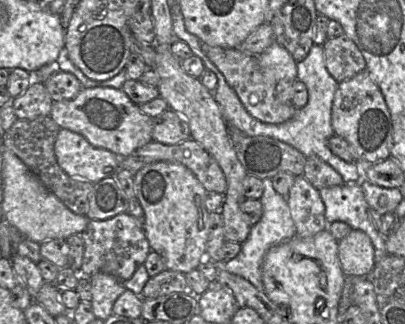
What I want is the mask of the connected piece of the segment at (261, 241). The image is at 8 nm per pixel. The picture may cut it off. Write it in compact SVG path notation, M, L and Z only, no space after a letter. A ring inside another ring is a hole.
M272 178L263 179L264 191L259 199L263 213L261 219L251 227L247 239L241 244L240 252L227 262L217 263L218 271L223 269L231 274L248 280L256 289L264 291L262 281L262 264L266 253L274 246L296 236L296 228L287 204L287 197L278 194L272 184Z

